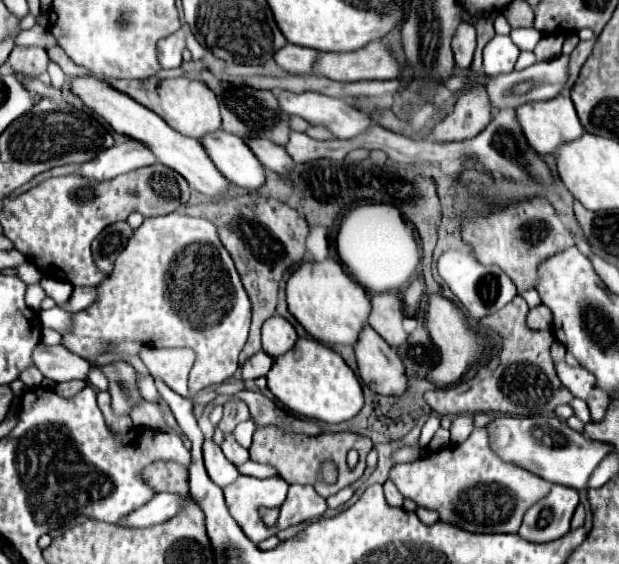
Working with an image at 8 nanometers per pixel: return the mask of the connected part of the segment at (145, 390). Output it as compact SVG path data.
M136 373L136 385L138 385L140 395L142 395L146 401L156 401L156 399L158 399L158 391L156 391L154 379L152 379L150 375Z

